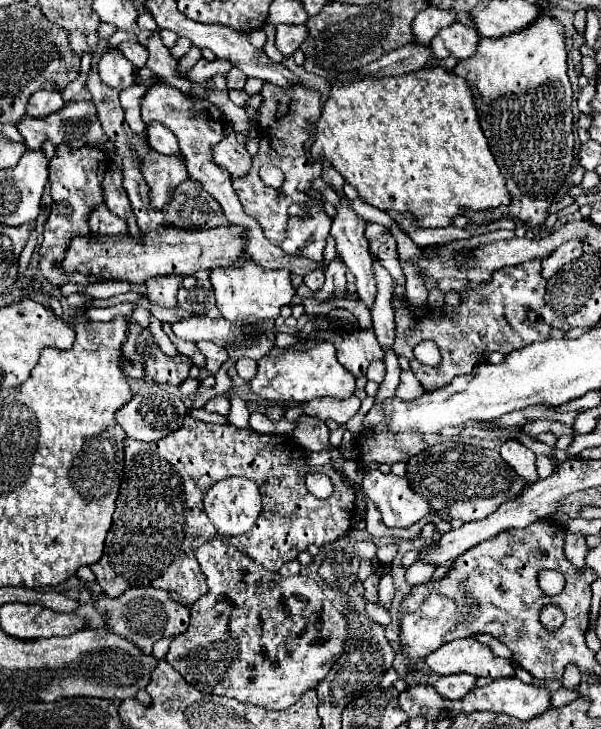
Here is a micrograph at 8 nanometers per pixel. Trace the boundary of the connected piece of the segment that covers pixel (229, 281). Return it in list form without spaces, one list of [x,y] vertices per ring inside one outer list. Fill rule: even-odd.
[[[242,260],[226,268],[214,268],[210,282],[214,286],[216,306],[222,312],[222,318],[238,324],[254,324],[266,318],[278,318],[280,308],[290,306],[296,294],[296,288],[290,280],[290,272],[286,268],[266,270],[252,260]]]

